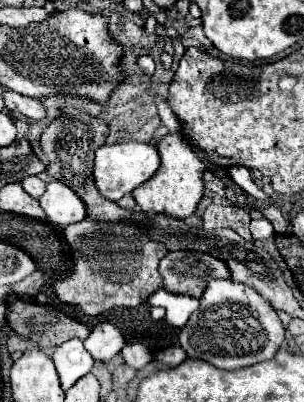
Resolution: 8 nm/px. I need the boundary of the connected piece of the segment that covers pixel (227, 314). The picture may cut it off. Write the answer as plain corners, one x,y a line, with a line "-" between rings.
211,281
201,297
197,313
179,333
179,343
189,357
203,359
219,369
249,367
271,361
285,341
285,329
277,311
255,289
237,281

